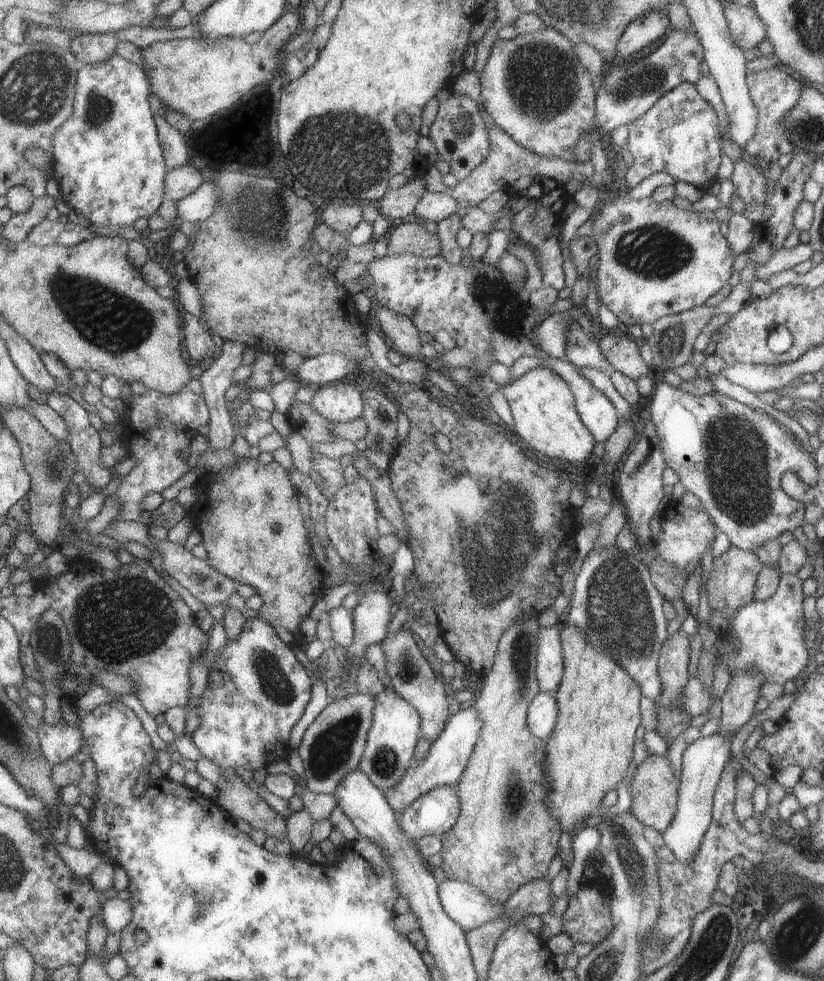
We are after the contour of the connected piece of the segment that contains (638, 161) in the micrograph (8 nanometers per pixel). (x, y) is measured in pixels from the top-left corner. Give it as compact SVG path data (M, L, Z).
M679 83L626 127L628 136L624 149L632 154L633 162L625 174L625 189L637 186L653 173L667 173L675 181L688 182L698 188L717 181L715 174L723 140L713 108L699 96L693 83Z

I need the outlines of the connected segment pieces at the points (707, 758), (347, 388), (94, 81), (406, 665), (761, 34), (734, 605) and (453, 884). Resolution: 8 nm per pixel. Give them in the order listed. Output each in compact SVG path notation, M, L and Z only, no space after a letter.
M716 732L693 741L682 752L678 799L671 824L661 833L664 844L674 854L675 861L687 864L695 856L701 839L710 823L714 788L729 756L732 737L717 735Z
M344 379L327 383L315 390L310 405L326 421L346 423L361 417L363 399L355 388L353 380Z
M116 53L110 54L105 60L98 63L84 64L77 71L71 114L55 130L52 138L52 150L50 152L52 156L52 178L58 183L60 195L63 197L64 202L69 203L71 209L80 212L92 224L98 226L132 225L134 220L139 220L139 218L147 219L151 214L155 213L157 207L165 199L162 182L166 166L159 146L154 116L151 115L147 103L149 102L147 100L147 94L149 94L147 80L148 78L141 67L139 68L139 66L123 59Z
M402 626L395 633L387 633L379 642L385 655L385 670L390 678L392 690L415 708L420 718L421 735L432 741L445 726L452 709L448 706L443 680L437 680L427 660L413 640L413 635Z
M724 4L724 19L733 44L741 50L753 50L766 38L764 26L755 10L749 5Z
M733 545L719 558L713 558L712 570L705 585L708 605L711 610L719 611L728 621L728 618L732 617L740 606L750 603L754 593L755 581L762 565L755 552L738 549Z
M444 879L437 884L438 899L451 920L465 932L502 913L502 903L491 902L470 884Z

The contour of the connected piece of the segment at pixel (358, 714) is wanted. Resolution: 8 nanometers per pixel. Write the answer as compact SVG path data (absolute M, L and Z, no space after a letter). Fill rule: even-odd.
M349 694L342 699L332 699L313 722L303 731L297 754L304 768L306 788L313 794L332 795L343 775L358 766L362 755L366 734L371 726L373 694Z

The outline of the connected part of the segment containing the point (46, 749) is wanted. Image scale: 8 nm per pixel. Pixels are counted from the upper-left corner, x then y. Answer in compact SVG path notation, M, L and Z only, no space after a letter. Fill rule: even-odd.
M62 720L54 725L40 722L35 728L41 752L49 764L59 764L79 751L83 739L79 726L72 728Z

